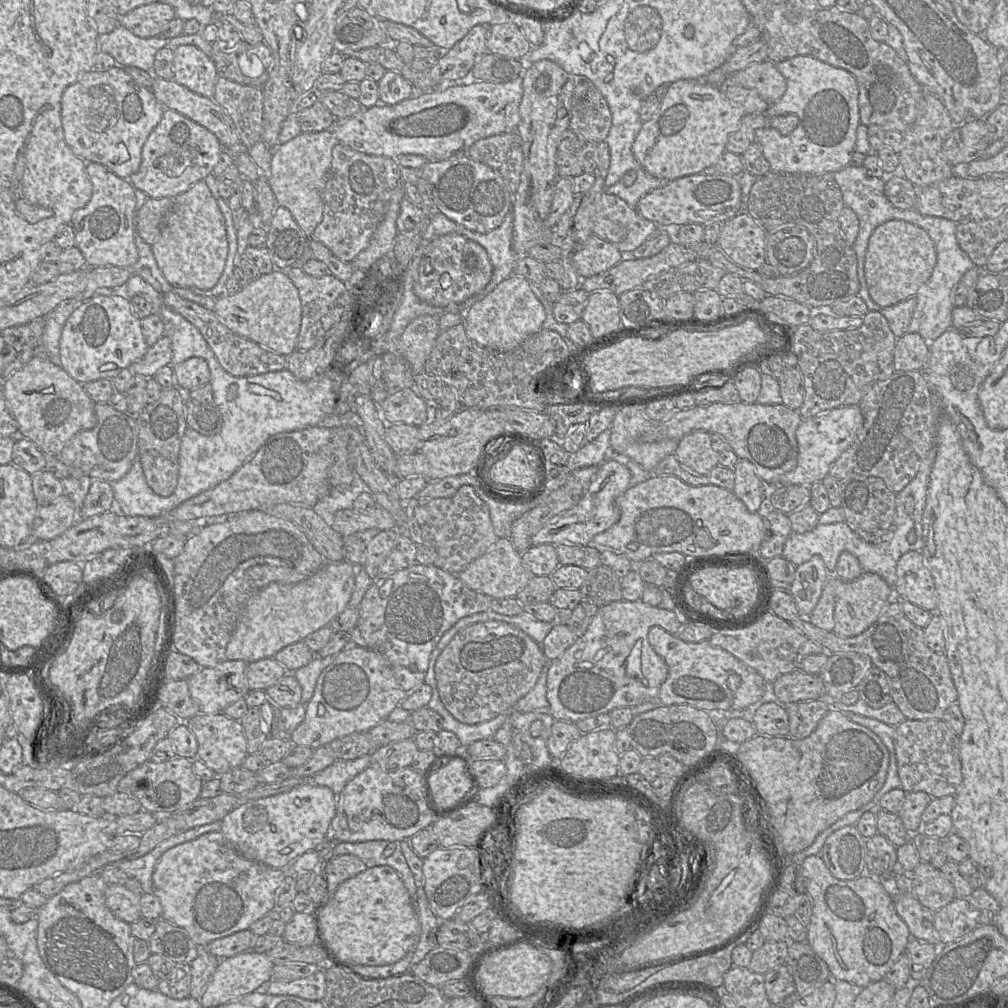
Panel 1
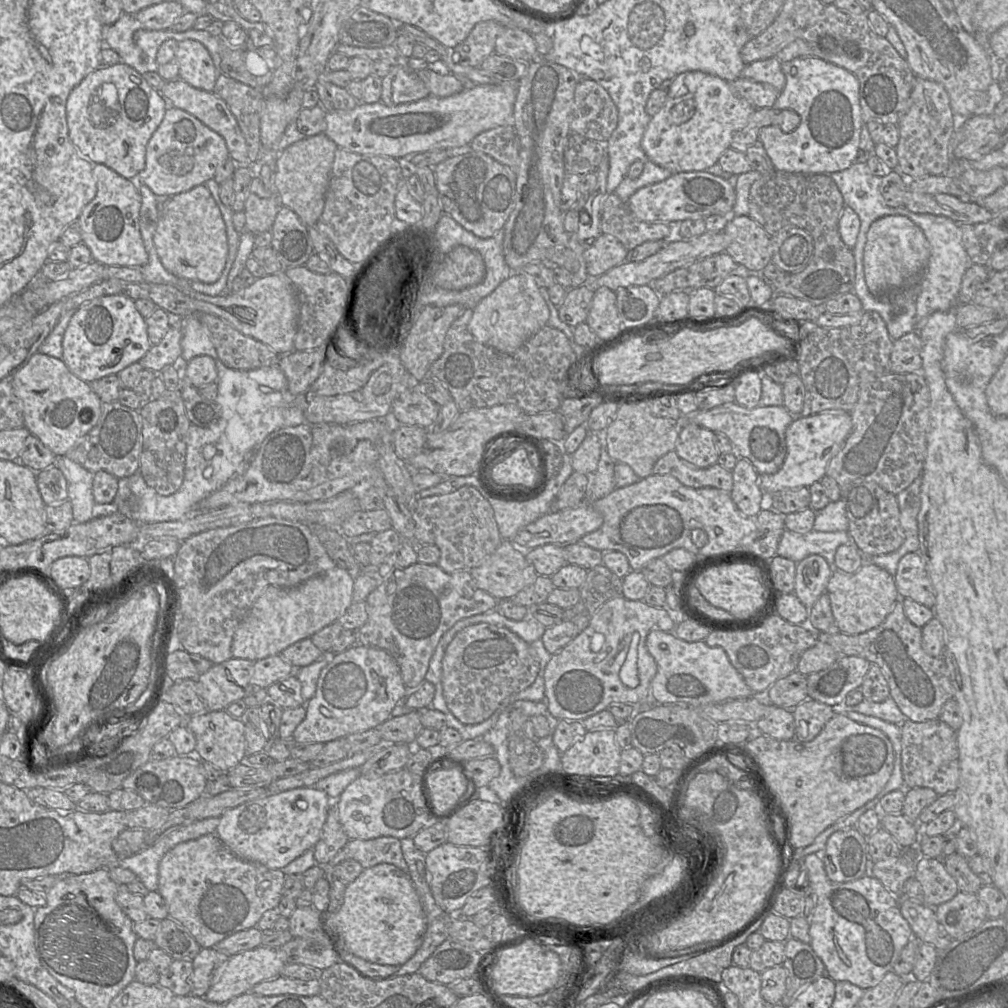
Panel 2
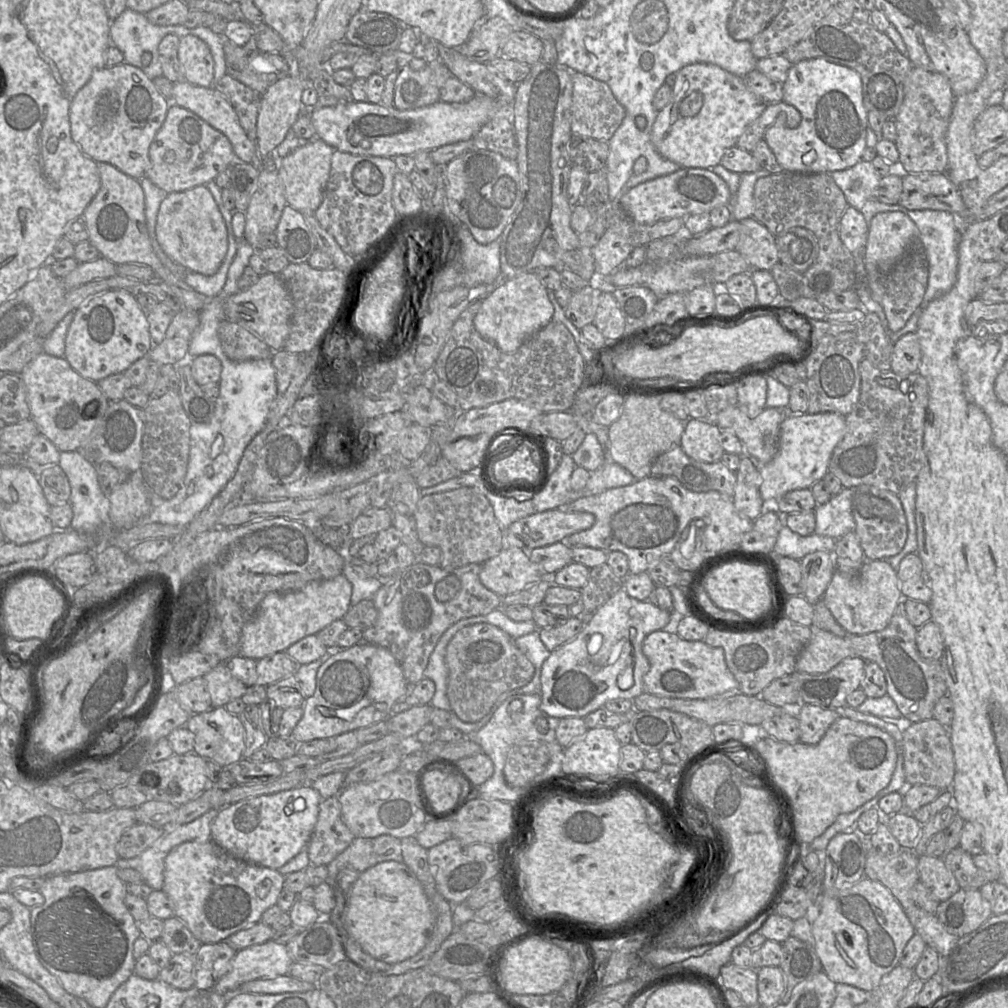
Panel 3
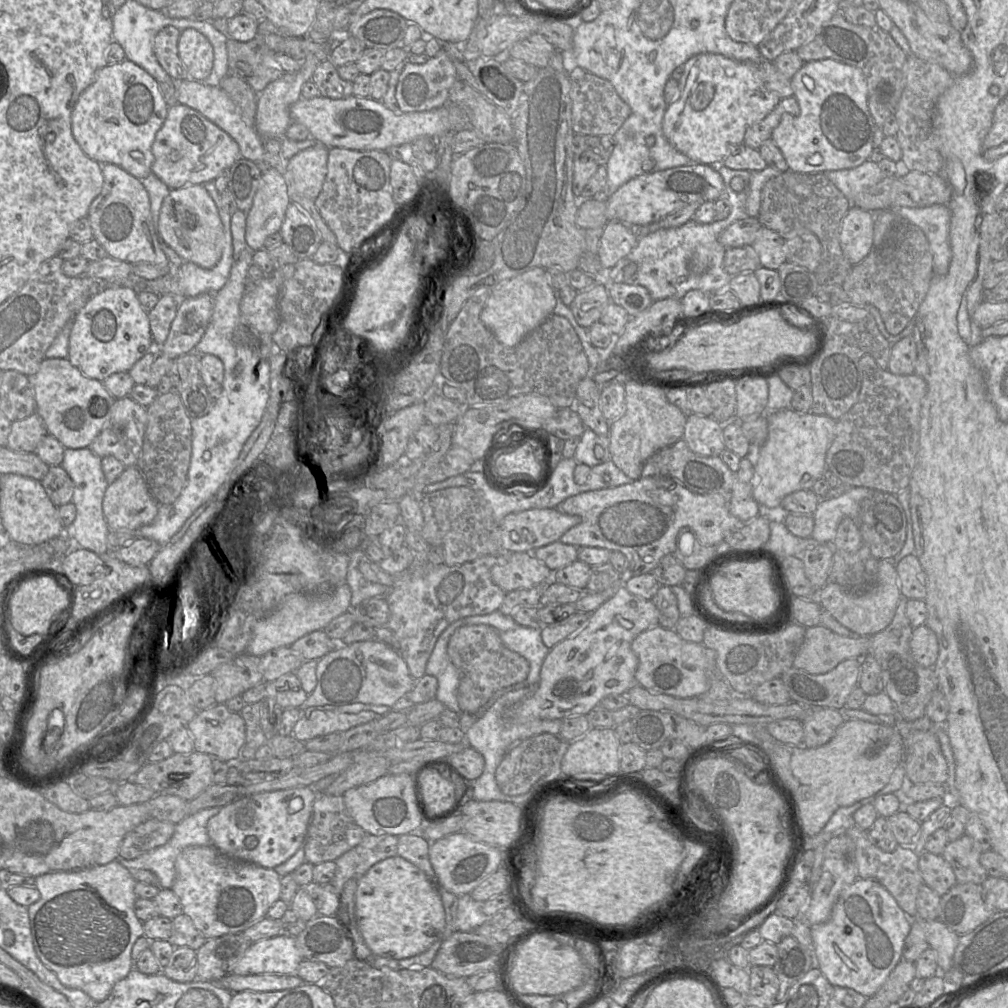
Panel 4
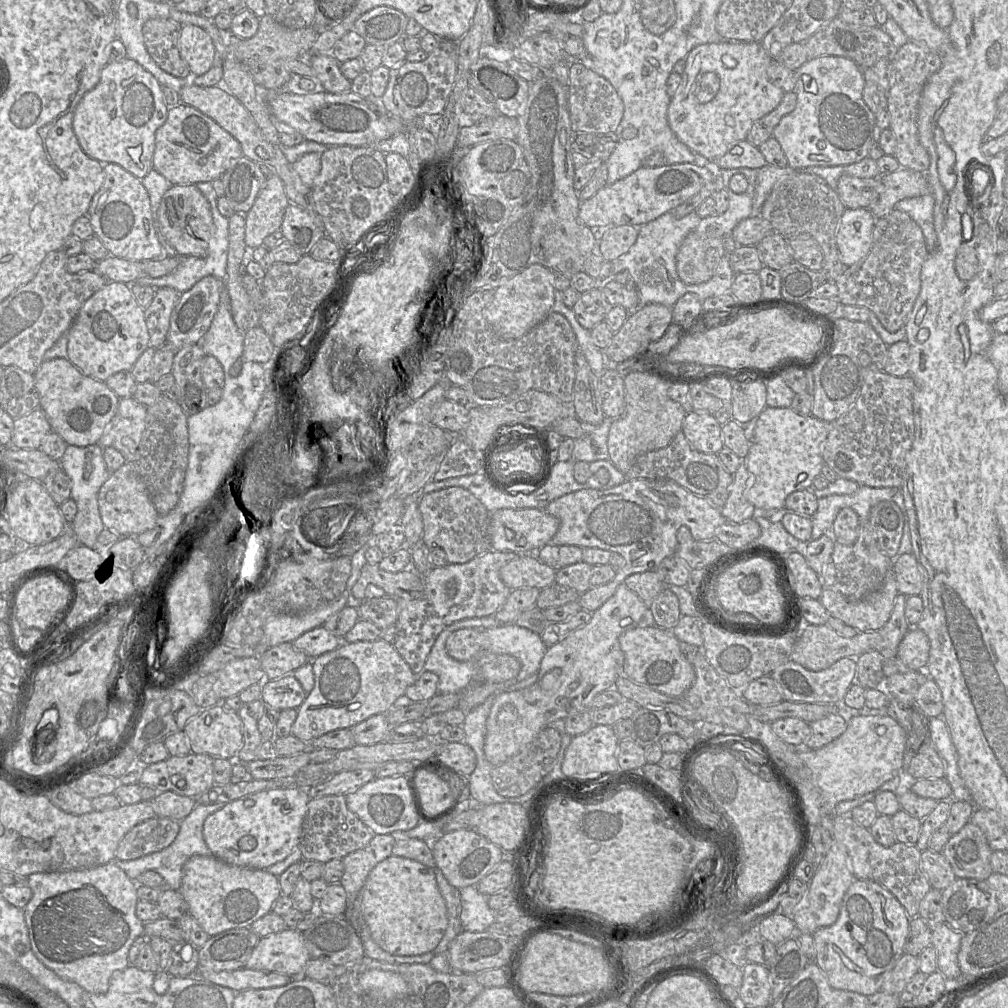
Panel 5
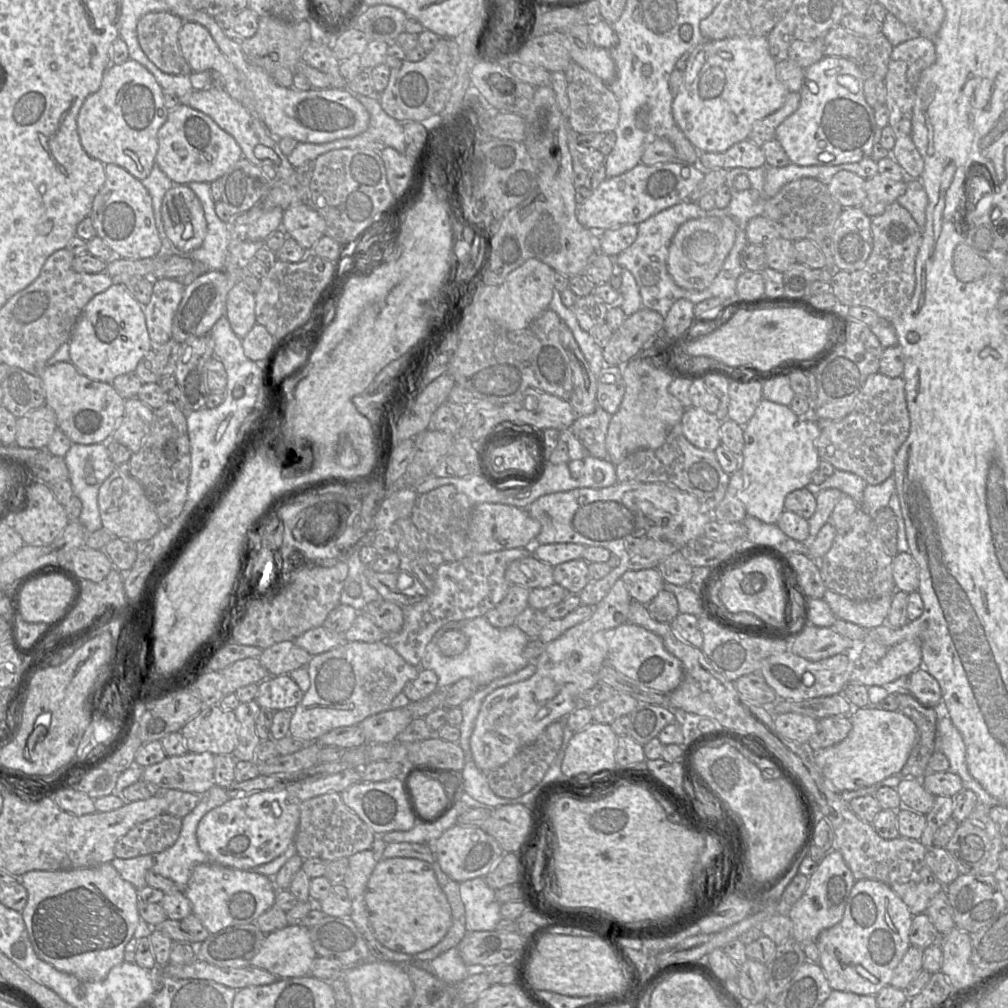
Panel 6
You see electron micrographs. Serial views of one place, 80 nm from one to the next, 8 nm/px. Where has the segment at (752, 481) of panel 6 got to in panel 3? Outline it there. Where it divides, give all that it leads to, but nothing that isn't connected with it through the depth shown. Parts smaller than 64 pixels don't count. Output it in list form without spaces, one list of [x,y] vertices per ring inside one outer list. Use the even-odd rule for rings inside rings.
[[[787,407],[787,415],[788,416],[783,420],[783,422],[780,425],[779,448],[776,455],[770,462],[764,465],[761,465],[761,468],[759,470],[760,472],[759,492],[763,500],[768,500],[772,498],[778,499],[784,494],[793,490],[810,489],[816,482],[818,482],[819,480],[823,480],[824,476],[829,471],[829,463],[830,463],[832,454],[834,452],[834,449],[843,439],[846,431],[845,416],[842,416],[838,413],[824,412],[824,413],[817,413],[817,414],[809,414],[806,412],[805,414],[792,414],[791,412],[788,412],[788,407]]]

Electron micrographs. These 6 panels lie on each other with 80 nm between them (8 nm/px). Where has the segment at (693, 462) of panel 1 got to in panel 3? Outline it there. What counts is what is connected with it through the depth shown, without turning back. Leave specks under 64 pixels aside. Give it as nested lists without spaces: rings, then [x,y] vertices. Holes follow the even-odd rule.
[[[689,418],[684,424],[679,445],[694,460],[718,462],[724,454],[720,434],[721,429],[711,420]]]

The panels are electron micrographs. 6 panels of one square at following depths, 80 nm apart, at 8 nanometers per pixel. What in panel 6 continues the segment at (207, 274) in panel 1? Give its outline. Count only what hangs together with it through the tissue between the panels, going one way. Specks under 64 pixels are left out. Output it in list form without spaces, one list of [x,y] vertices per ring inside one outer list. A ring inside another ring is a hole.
[[[174,185],[166,192],[161,215],[174,251],[189,253],[202,245],[207,234],[204,209],[187,185]]]

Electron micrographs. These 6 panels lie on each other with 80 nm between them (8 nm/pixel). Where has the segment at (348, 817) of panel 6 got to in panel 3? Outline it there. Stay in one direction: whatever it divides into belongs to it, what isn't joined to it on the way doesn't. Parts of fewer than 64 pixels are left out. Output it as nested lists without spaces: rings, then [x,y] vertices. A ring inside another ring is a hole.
[[[338,796],[322,799],[317,822],[307,844],[310,865],[328,865],[354,838],[342,820]]]

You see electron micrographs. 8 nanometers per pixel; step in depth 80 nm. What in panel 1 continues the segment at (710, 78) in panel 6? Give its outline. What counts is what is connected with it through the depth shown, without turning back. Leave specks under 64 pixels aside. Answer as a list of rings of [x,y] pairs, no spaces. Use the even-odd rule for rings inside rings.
[[[702,80],[670,84],[658,111],[642,124],[632,145],[640,165],[652,176],[675,180],[715,166],[728,138],[739,127],[744,111],[726,99],[720,87]]]

